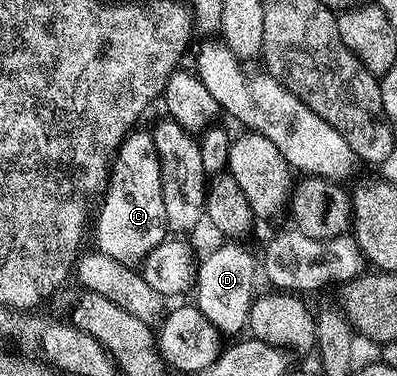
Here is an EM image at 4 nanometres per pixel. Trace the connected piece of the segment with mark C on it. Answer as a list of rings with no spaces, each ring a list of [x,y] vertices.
[[[136,129],[131,132],[121,143],[119,151],[114,156],[114,162],[110,167],[110,174],[103,192],[104,204],[100,207],[100,216],[95,216],[96,243],[95,246],[106,257],[114,257],[127,267],[136,267],[144,262],[147,255],[154,250],[166,238],[166,209],[162,205],[162,189],[160,188],[160,158],[154,149],[151,130],[140,131]]]

